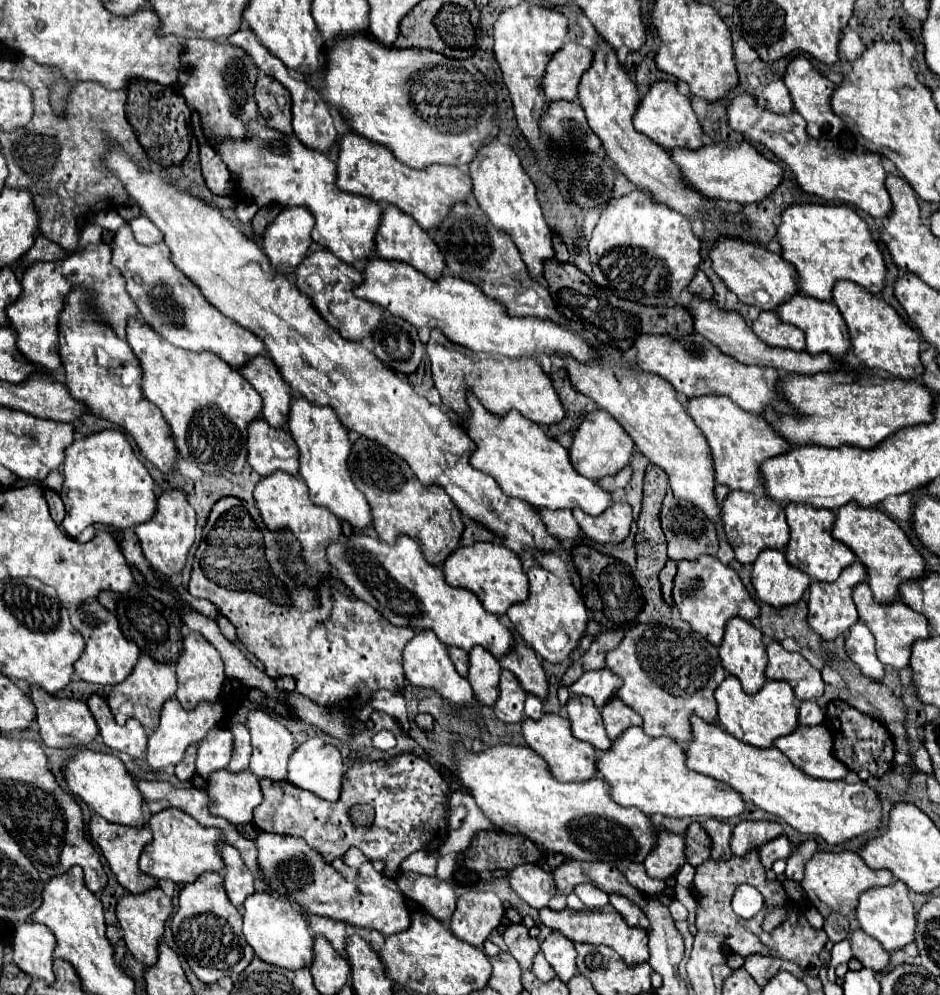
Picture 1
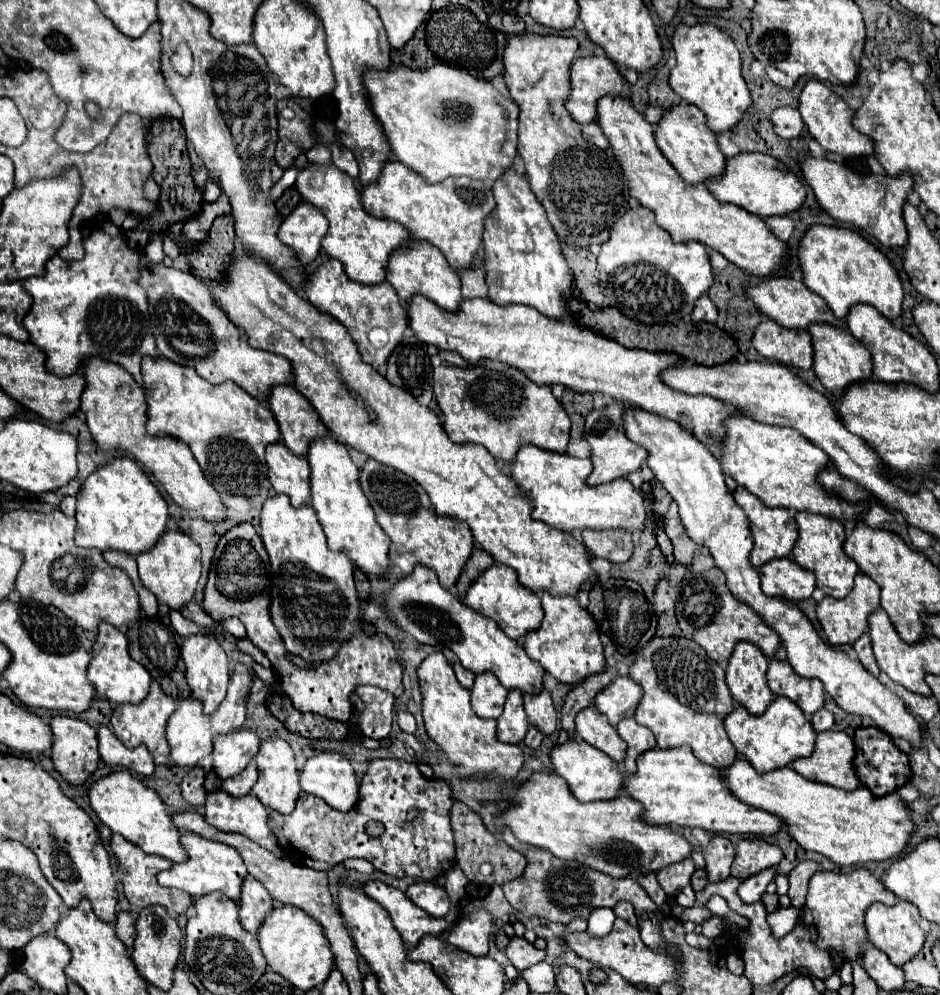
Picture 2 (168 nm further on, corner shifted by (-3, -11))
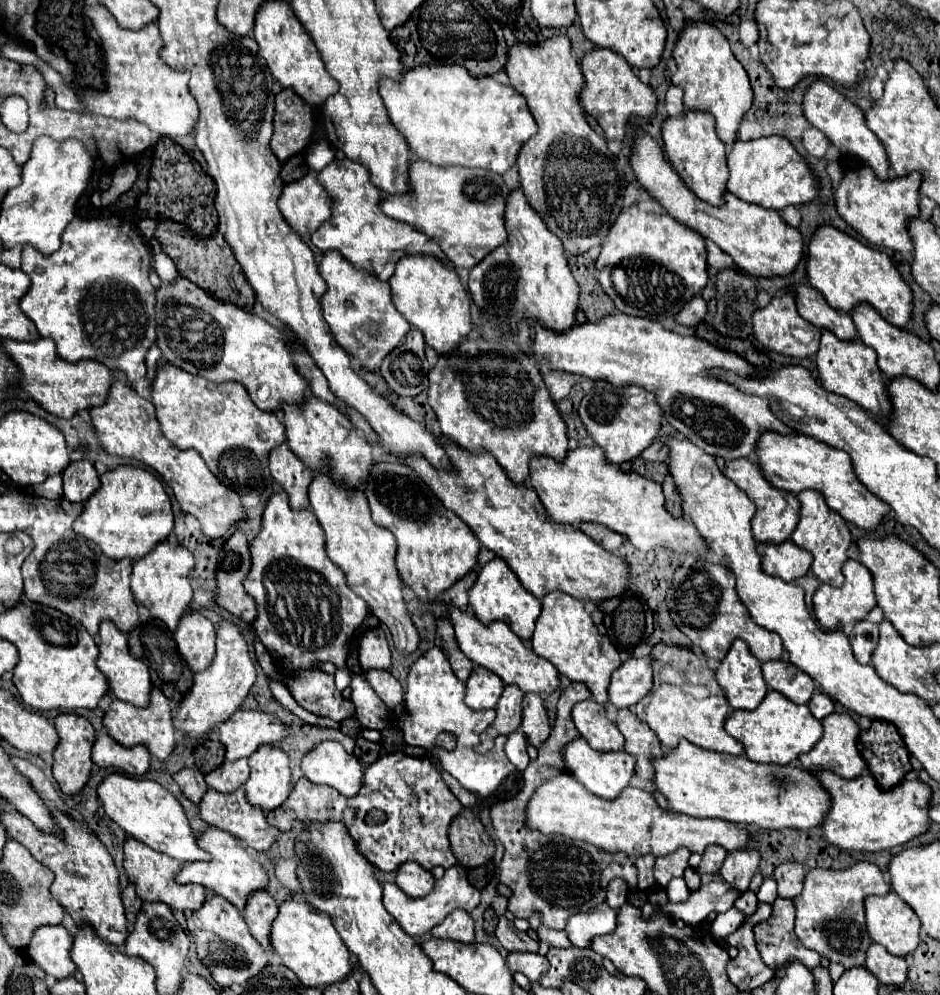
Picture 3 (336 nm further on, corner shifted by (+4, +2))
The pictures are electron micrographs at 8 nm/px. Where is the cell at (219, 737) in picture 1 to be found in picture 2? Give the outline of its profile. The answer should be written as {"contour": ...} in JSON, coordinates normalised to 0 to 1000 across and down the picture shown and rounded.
{"contour":[[[250,734],[246,738],[233,738],[227,744],[227,776],[233,782],[246,782],[261,774],[261,770],[276,756],[278,744],[269,734]]]}

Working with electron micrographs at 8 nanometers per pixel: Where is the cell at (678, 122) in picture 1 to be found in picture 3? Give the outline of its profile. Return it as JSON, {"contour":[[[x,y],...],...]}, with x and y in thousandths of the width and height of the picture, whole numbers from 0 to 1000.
{"contour":[[[730,110],[721,118],[709,118],[704,124],[706,152],[717,166],[719,174],[726,176],[726,182],[738,192],[738,196],[751,204],[766,206],[768,194],[774,182],[772,168],[772,146],[764,140],[760,132],[760,120],[751,112]]]}

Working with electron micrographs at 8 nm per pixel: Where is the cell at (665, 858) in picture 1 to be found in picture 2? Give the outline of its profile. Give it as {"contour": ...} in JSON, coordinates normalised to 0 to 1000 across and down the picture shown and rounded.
{"contour":[[[731,862],[722,868],[714,868],[714,870],[707,870],[705,874],[701,874],[699,884],[710,901],[720,901],[722,894],[727,894],[733,888],[737,876],[739,876],[739,868],[735,862]]]}

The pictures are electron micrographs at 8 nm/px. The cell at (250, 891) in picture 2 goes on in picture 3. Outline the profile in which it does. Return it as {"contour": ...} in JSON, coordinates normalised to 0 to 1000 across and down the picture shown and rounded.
{"contour":[[[270,895],[264,906],[262,912],[257,916],[260,926],[268,938],[268,942],[281,950],[281,954],[287,956],[287,948],[285,948],[285,932],[289,928],[289,924],[294,922],[294,906],[287,902],[285,895]]]}

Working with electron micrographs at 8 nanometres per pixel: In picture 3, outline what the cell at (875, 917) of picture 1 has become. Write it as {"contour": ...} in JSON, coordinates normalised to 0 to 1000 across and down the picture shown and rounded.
{"contour":[[[947,895],[940,902],[921,902],[921,934],[930,948],[943,952],[949,960],[964,962],[979,950],[979,924],[974,924],[974,918],[962,908],[951,895]]]}

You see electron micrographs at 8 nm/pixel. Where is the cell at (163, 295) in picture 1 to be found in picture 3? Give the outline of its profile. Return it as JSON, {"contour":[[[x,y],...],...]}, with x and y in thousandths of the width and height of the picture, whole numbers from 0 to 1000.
{"contour":[[[189,276],[189,280],[181,286],[170,286],[166,290],[166,347],[172,353],[172,359],[194,369],[196,373],[202,373],[206,377],[213,377],[228,385],[238,383],[253,383],[264,391],[264,397],[279,413],[294,413],[298,411],[298,405],[311,405],[311,403],[323,403],[323,397],[328,393],[328,385],[315,375],[311,359],[306,355],[304,337],[300,331],[287,327],[283,321],[270,317],[268,313],[262,313],[260,309],[253,309],[249,305],[230,301],[215,288],[209,288],[198,278]]]}

